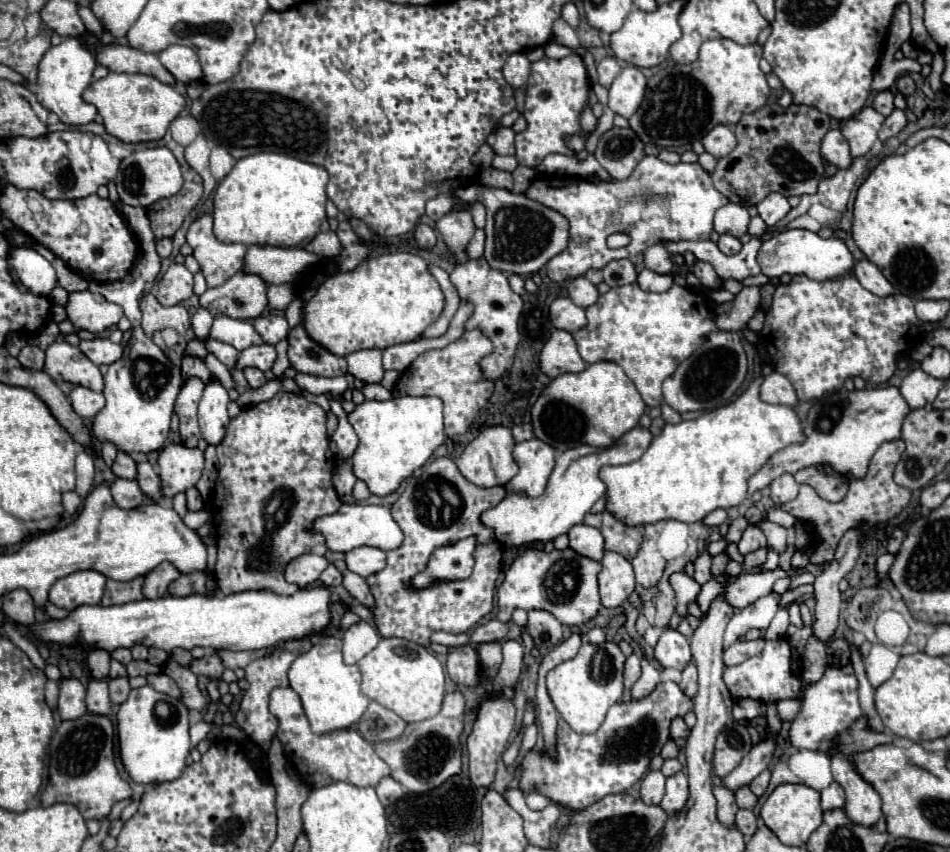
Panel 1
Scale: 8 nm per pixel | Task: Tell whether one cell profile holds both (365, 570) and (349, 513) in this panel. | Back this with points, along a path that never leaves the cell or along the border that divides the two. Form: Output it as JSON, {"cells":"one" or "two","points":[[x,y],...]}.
{"cells":"two","points":[[343,554],[350,552],[355,548],[359,548],[359,546],[372,546],[383,550]]}

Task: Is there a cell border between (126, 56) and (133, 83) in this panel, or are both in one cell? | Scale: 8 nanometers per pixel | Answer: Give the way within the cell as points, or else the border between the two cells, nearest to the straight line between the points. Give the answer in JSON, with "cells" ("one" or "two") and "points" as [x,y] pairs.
{"cells":"two","points":[[110,71],[148,74],[160,80],[163,84],[174,86]]}

